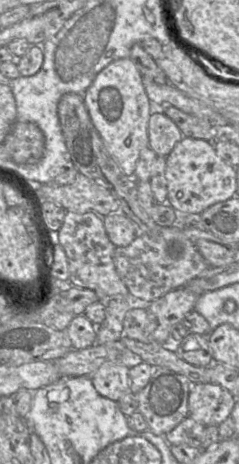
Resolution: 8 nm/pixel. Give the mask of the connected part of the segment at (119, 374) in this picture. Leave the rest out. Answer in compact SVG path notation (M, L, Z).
M104 363L90 378L100 395L115 402L130 392L128 368L123 364Z

